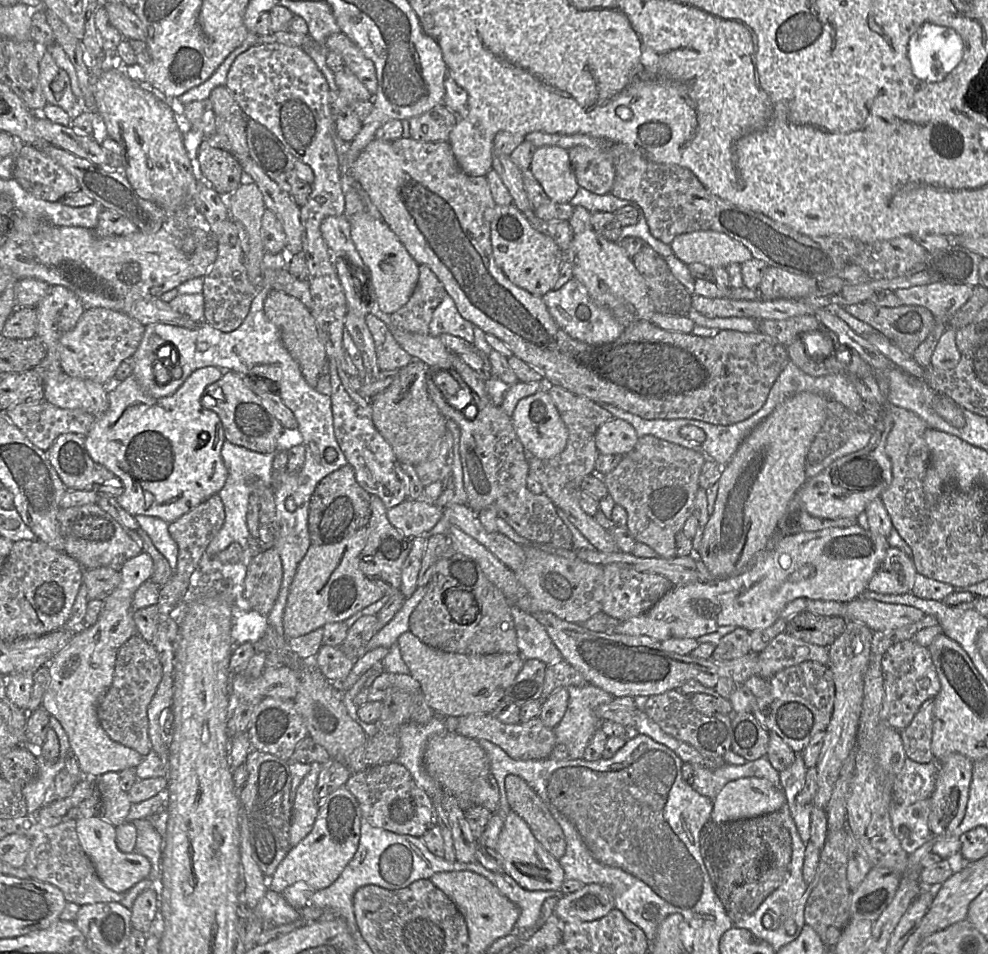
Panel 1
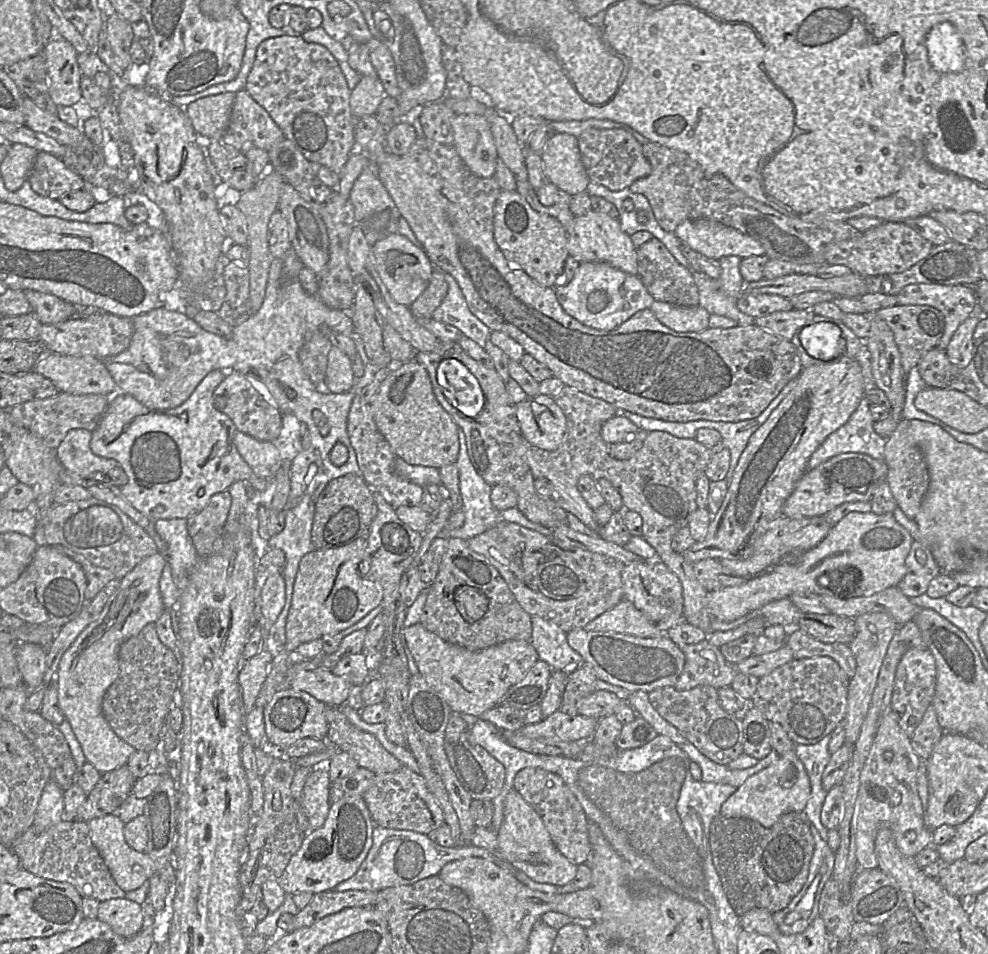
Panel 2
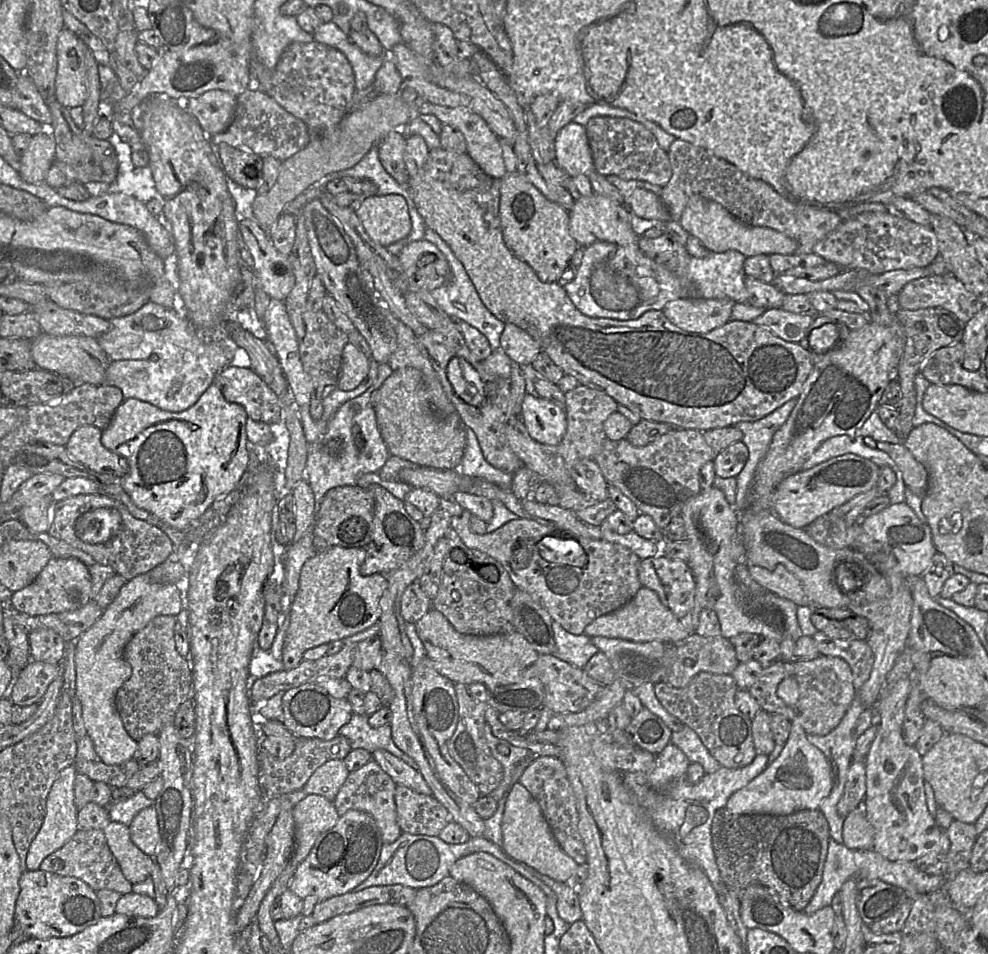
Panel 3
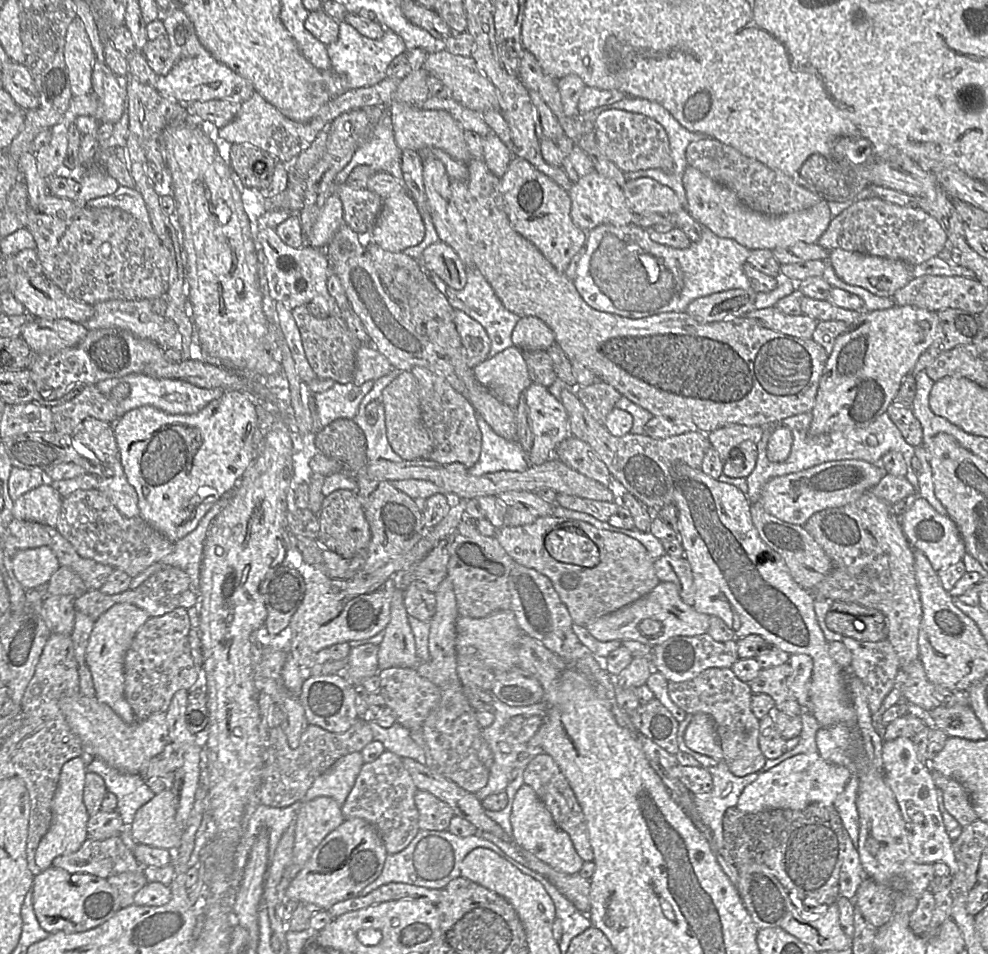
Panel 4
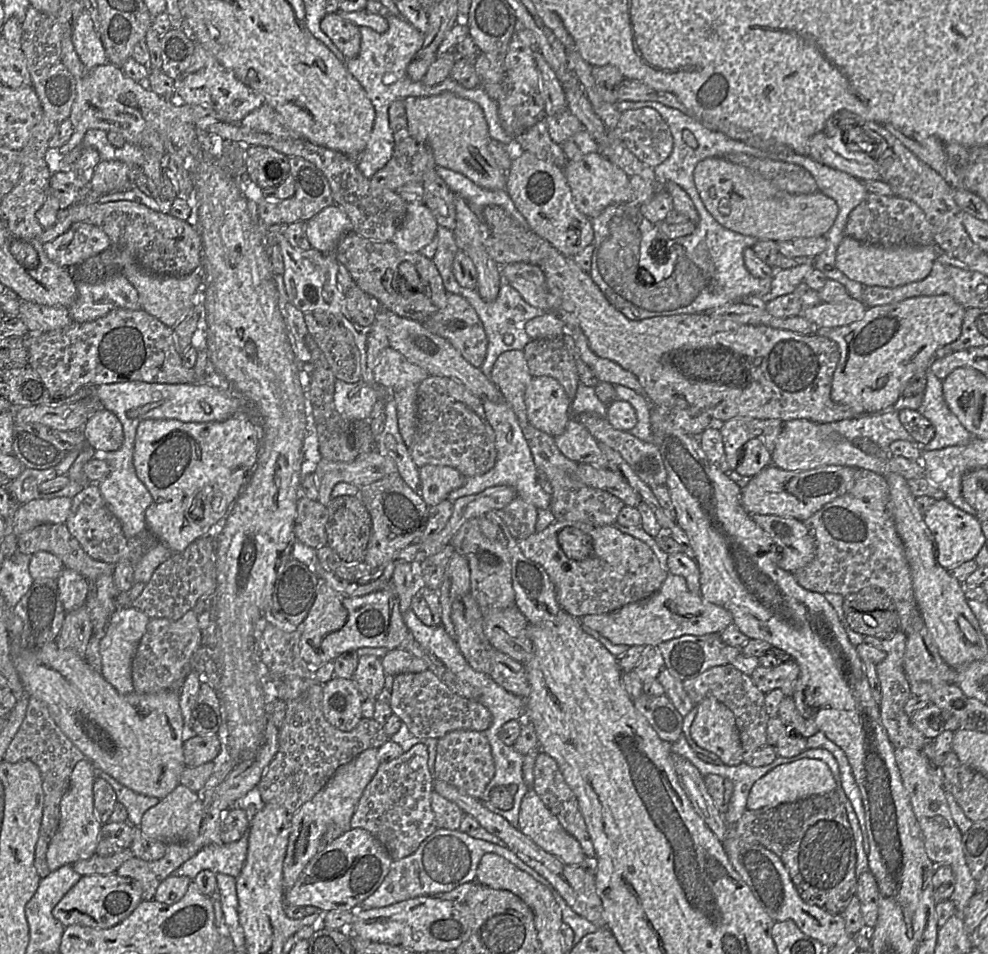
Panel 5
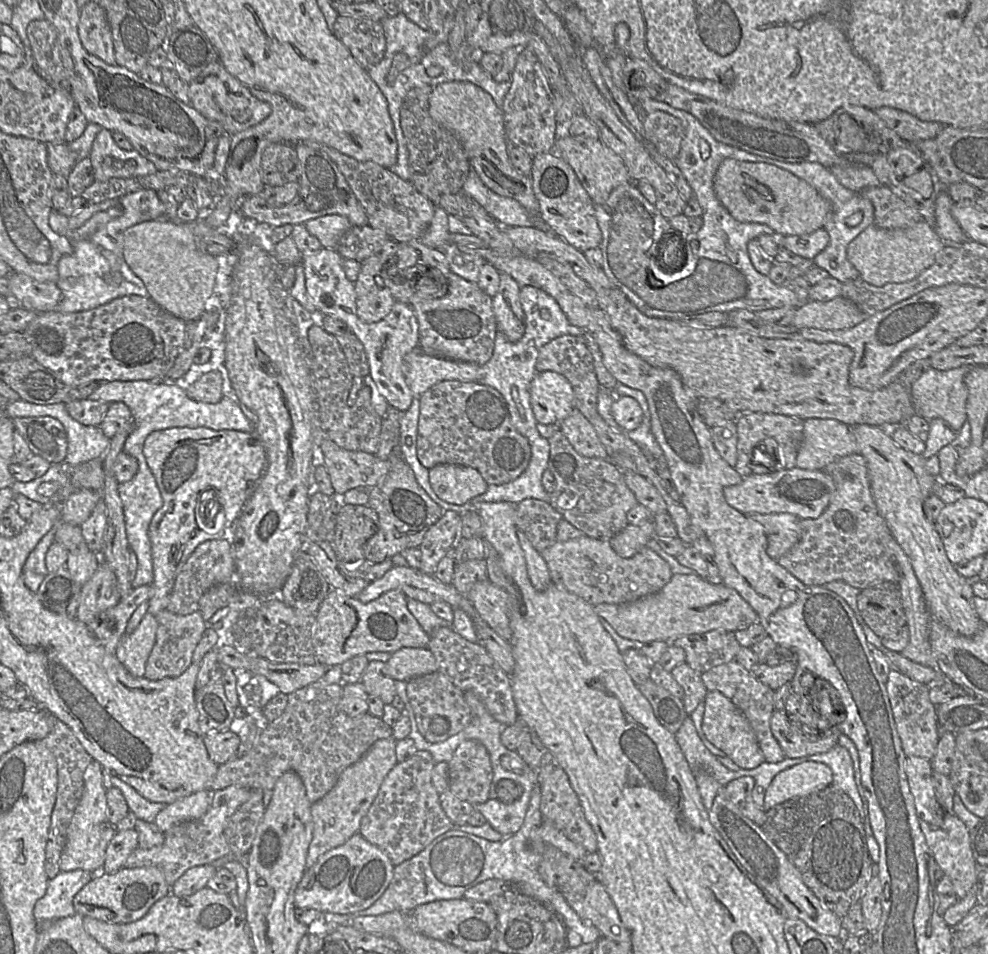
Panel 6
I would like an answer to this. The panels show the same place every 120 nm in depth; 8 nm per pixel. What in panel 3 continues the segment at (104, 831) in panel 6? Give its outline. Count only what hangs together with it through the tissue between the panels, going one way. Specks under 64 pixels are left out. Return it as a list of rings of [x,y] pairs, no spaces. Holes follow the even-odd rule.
[[[74,765],[68,766],[60,771],[53,783],[46,800],[45,818],[40,831],[32,841],[26,856],[25,864],[27,870],[40,869],[42,861],[50,854],[63,847],[79,830],[77,814],[78,808],[75,804],[74,783],[78,774]]]

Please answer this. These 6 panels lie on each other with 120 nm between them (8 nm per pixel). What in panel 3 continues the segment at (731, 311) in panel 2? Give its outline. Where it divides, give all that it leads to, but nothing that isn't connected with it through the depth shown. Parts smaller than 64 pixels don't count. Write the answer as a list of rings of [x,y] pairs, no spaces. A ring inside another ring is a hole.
[[[737,250],[708,252],[702,258],[691,257],[688,271],[700,290],[701,298],[746,302],[745,259],[746,256]]]

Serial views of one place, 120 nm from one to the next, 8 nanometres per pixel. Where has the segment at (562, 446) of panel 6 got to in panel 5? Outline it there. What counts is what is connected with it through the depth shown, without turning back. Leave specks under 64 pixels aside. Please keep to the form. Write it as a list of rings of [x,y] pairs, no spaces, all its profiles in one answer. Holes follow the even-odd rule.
[[[528,421],[520,425],[528,443],[535,466],[541,478],[545,478],[552,486],[551,512],[556,519],[579,521],[596,526],[616,525],[620,511],[625,507],[622,500],[599,489],[585,485],[576,476],[577,463],[564,456],[556,445],[555,437],[535,429]]]

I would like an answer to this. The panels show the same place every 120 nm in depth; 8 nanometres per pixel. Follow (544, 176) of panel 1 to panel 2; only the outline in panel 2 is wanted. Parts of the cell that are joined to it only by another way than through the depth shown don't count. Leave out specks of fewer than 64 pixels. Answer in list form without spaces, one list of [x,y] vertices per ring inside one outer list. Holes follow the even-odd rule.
[[[556,133],[541,154],[546,180],[570,196],[584,192],[590,183],[578,144],[577,137]]]

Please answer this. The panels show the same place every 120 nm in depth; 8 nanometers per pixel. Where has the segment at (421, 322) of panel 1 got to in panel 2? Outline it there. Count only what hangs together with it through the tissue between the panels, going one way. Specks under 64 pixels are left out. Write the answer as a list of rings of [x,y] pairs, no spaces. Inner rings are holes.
[[[434,267],[427,288],[409,306],[412,315],[417,320],[432,317],[434,310],[441,304],[447,294],[448,284],[443,273]]]

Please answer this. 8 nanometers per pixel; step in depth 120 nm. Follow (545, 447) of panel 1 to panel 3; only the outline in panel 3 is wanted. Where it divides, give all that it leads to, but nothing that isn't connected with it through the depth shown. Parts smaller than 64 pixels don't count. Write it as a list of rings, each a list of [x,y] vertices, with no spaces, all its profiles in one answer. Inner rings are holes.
[[[525,393],[520,418],[532,439],[546,444],[558,444],[566,431],[564,409],[552,401]]]

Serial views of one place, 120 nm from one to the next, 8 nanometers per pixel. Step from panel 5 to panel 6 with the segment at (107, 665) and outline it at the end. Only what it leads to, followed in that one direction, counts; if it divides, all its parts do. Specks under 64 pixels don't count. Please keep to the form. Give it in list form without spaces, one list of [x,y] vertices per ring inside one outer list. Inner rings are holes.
[[[148,612],[136,629],[125,634],[115,648],[115,656],[133,676],[144,675],[147,659],[155,644],[157,627],[155,615]]]

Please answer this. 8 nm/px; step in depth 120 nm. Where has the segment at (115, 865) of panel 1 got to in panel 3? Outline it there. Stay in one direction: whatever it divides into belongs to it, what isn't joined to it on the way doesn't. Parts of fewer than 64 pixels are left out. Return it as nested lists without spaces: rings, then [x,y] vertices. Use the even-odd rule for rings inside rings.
[[[111,821],[102,831],[124,877],[131,884],[143,882],[150,877],[154,859],[132,842],[129,827]]]

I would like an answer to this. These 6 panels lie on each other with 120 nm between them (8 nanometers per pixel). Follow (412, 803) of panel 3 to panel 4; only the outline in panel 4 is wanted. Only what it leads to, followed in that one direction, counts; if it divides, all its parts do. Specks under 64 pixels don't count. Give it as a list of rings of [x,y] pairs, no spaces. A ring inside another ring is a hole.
[[[418,790],[415,804],[419,812],[419,828],[427,831],[445,831],[448,829],[454,812],[451,807],[433,794]]]

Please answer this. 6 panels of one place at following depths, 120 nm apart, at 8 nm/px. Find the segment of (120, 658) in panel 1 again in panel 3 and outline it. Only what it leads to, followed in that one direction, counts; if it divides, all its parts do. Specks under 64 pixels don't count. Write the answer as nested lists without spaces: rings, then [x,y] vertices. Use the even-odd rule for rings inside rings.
[[[157,616],[142,630],[134,634],[124,648],[123,657],[131,666],[132,672],[116,693],[115,707],[121,716],[126,731],[137,742],[146,734],[159,734],[166,725],[173,722],[174,714],[180,704],[192,697],[191,663],[189,659],[182,657],[176,650],[174,640],[176,623],[176,616]]]

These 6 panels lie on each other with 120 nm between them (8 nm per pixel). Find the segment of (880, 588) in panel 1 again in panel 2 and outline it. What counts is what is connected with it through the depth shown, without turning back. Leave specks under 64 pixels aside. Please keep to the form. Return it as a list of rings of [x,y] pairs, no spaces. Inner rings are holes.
[[[922,541],[913,542],[905,566],[906,574],[897,588],[908,598],[925,594],[931,580],[943,573]]]

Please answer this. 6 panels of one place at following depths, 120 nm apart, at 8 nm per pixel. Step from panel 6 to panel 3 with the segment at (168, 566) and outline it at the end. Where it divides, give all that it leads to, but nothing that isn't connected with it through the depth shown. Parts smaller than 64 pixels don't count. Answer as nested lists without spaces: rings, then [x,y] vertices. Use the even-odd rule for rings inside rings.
[[[212,382],[194,405],[181,412],[165,411],[148,402],[135,398],[124,399],[116,409],[108,426],[102,430],[101,443],[110,451],[124,457],[127,460],[129,464],[129,471],[122,478],[122,487],[124,491],[130,495],[135,505],[148,511],[156,518],[171,525],[172,527],[180,531],[186,531],[195,523],[199,523],[199,519],[215,500],[238,488],[239,481],[246,472],[249,463],[251,444],[249,444],[246,435],[247,420],[248,415],[243,406],[237,403],[228,402],[224,398],[217,384]]]

